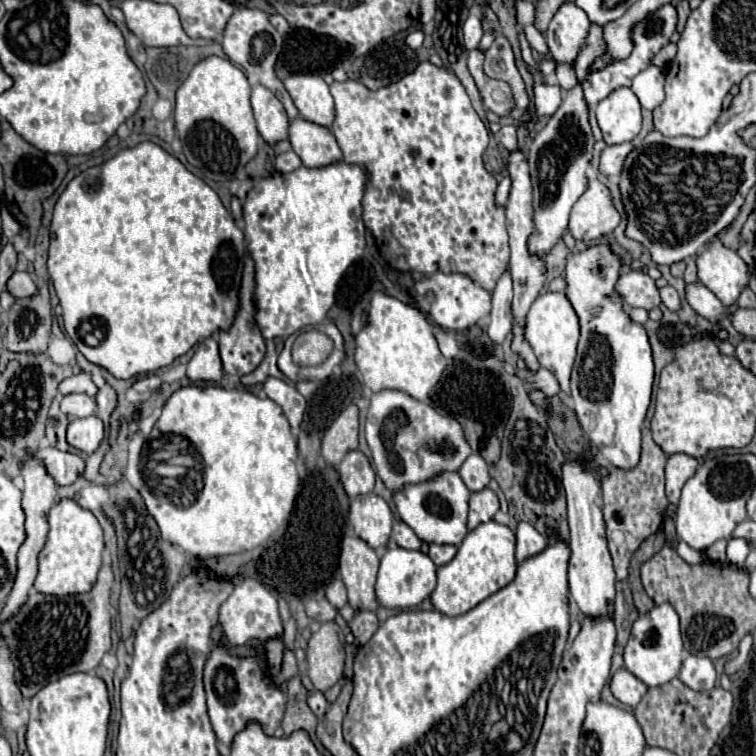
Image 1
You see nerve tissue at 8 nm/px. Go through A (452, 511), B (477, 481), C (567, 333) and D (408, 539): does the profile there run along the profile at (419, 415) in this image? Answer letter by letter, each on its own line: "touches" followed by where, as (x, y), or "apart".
A: touches (426, 481)
B: touches (465, 460)
C: apart
D: apart

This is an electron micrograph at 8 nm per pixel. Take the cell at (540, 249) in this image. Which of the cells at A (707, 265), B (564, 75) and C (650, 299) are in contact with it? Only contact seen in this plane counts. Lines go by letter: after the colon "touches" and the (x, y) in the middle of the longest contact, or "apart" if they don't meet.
A: apart
B: touches (570, 87)
C: apart

